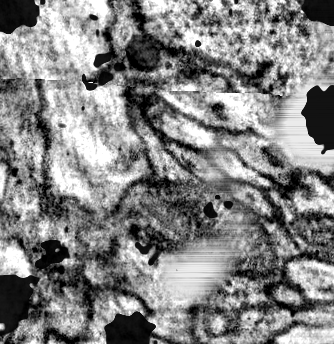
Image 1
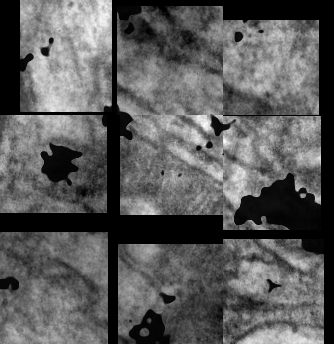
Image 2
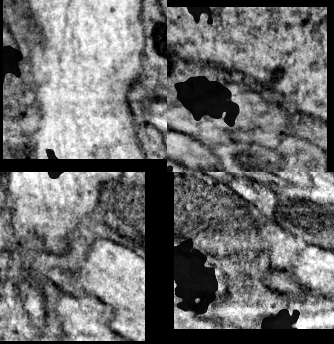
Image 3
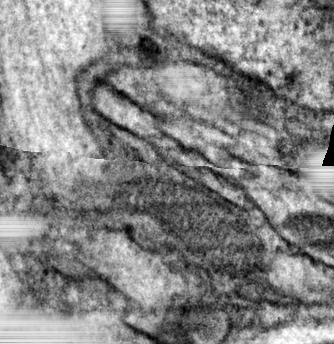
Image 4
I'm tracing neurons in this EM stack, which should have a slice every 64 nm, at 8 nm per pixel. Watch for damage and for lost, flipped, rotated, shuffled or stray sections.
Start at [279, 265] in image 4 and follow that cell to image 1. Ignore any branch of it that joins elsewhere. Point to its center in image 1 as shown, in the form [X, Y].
[320, 281]

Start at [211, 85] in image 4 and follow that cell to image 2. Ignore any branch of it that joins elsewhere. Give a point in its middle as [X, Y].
[153, 80]

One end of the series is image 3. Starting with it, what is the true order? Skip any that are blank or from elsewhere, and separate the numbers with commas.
3, 1, 4, 2

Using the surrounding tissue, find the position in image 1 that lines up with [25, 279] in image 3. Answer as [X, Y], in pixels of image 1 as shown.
[68, 283]

